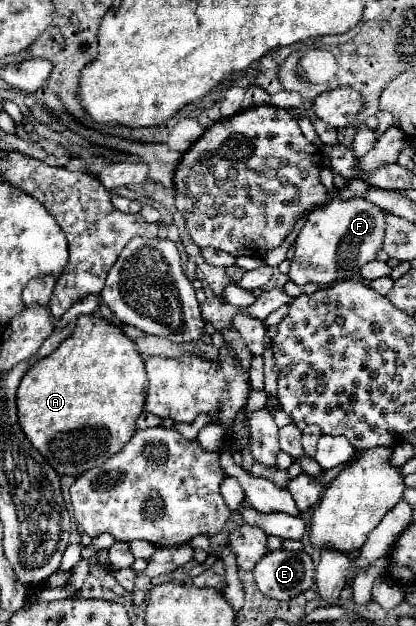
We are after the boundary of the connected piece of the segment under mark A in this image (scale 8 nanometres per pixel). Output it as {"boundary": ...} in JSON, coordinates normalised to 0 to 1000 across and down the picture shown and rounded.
{"boundary":[[[197,503],[183,513],[178,532],[115,570],[87,577],[53,602],[38,628],[43,676],[63,701],[106,727],[135,756],[183,762],[240,746],[322,695],[327,669],[346,657],[351,618],[356,602],[322,545],[308,542],[284,519],[255,510],[236,503]]]}

